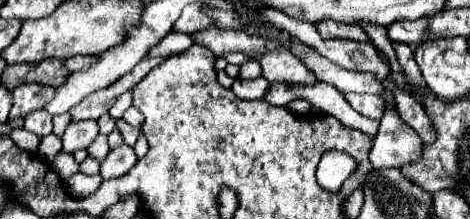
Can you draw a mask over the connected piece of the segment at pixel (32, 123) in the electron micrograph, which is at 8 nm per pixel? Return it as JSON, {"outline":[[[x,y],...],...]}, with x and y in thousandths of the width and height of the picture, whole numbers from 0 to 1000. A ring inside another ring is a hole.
{"outline":[[[77,502],[77,511],[64,511],[51,548],[51,584],[72,603],[77,621],[102,621],[111,603],[111,530],[98,521],[98,502]]]}

